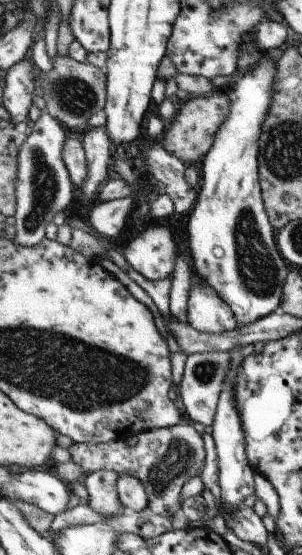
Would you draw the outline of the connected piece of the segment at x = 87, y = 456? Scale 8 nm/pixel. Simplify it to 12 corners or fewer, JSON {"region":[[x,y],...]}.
{"region":[[192,423],[147,429],[124,441],[72,443],[90,473],[129,473],[146,506],[171,519],[182,484],[203,470]]}

